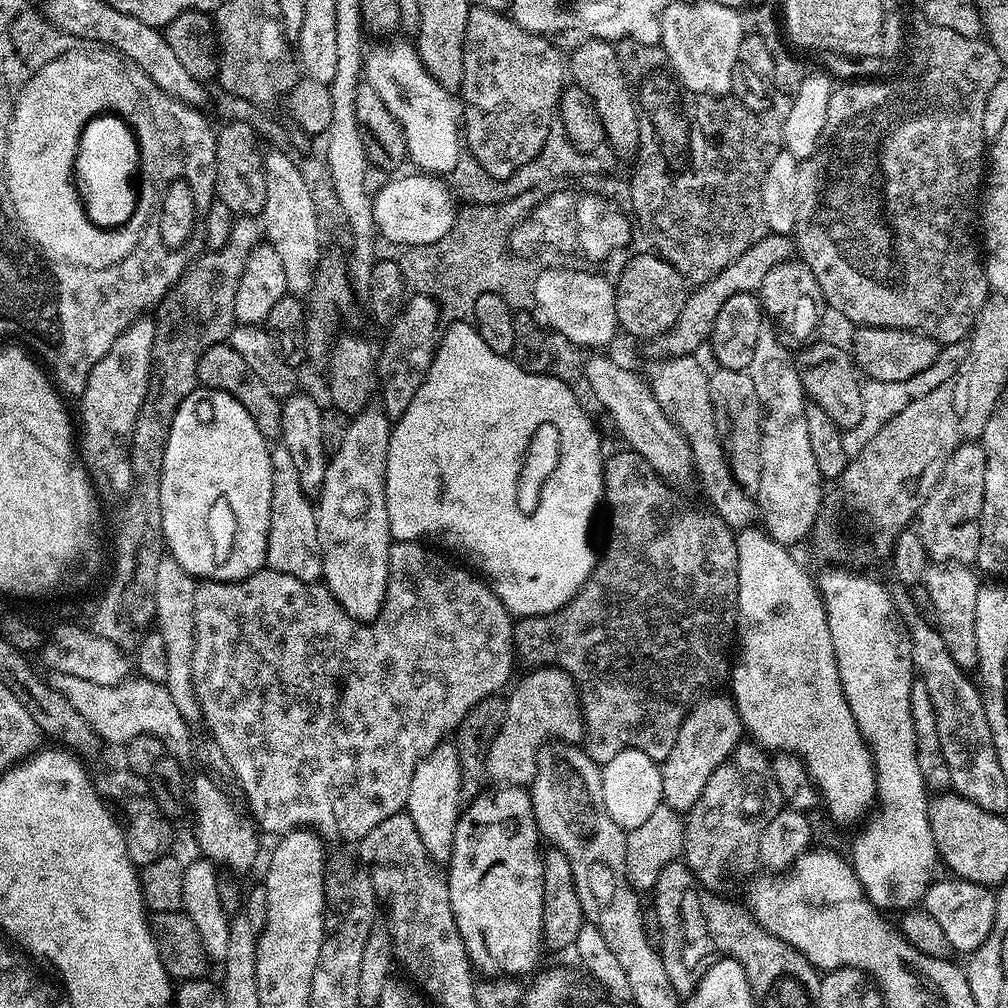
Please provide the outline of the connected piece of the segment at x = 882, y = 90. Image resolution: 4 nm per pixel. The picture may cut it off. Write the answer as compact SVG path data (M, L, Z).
M941 28L935 35L935 48L932 70L923 83L913 87L908 84L883 85L876 78L860 80L857 84L844 84L833 87L829 98L829 110L826 114L825 128L817 142L811 157L799 161L794 186L794 202L796 203L796 230L794 248L799 259L818 278L818 286L824 295L824 303L829 309L841 312L852 326L866 328L901 328L918 334L926 334L934 338L937 344L961 343L976 325L982 306L990 298L988 276L984 272L985 261L978 247L978 214L954 214L954 204L950 200L948 174L952 172L956 148L978 146L978 142L986 142L982 134L982 118L986 111L986 98L990 98L990 90L994 90L994 82L998 82L1005 71L1005 64L998 58L987 39L974 36L954 34L954 30Z

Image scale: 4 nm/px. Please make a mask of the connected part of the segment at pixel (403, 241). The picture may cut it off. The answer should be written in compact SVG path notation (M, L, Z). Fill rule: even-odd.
M425 172L413 173L400 178L398 178L399 176L393 177L394 180L386 183L378 192L375 191L372 201L373 220L375 220L379 235L394 244L400 244L398 246L402 248L434 244L450 232L458 213L457 206L455 207L450 201L452 190L445 179Z

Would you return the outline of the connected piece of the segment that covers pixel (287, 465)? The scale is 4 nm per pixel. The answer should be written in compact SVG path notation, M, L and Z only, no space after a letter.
M283 446L273 447L270 451L270 482L272 483L272 501L270 502L270 530L268 531L268 559L267 567L278 570L282 574L290 574L290 578L298 578L307 584L315 584L324 575L322 570L322 550L318 542L318 522L316 521L316 510L311 500L309 493L302 490L302 481L298 479L298 466L294 466L294 457L290 455L290 450L286 450Z

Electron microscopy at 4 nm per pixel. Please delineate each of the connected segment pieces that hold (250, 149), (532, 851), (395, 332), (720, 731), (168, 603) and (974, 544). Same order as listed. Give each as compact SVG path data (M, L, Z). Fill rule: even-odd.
M229 119L224 129L216 132L216 194L215 199L230 206L236 216L259 217L266 205L266 174L264 173L264 156L260 152L262 140L255 129L244 120Z
M492 786L481 791L474 802L467 805L461 811L460 821L456 823L454 830L454 846L452 856L446 865L446 879L448 881L448 893L450 894L450 906L454 910L454 918L458 926L458 934L468 951L468 958L472 961L472 967L477 973L485 972L488 978L521 978L537 971L536 963L542 953L542 937L544 934L544 858L542 855L542 837L539 828L536 827L536 819L532 813L531 795L520 786Z
M411 295L404 305L404 309L399 316L392 321L387 329L388 337L384 340L384 345L378 348L378 363L374 369L378 377L378 400L382 405L389 421L395 422L400 419L402 414L406 414L406 406L418 394L418 386L422 386L425 374L430 370L432 359L436 353L438 343L438 333L442 328L441 307L436 300L427 295Z
M727 695L707 696L697 699L689 708L688 715L685 716L676 735L674 750L670 750L670 754L660 764L663 803L681 814L687 813L688 809L694 806L694 802L698 802L698 794L702 794L706 782L710 782L710 774L714 774L714 770L718 770L718 766L722 766L722 762L726 762L726 758L742 740L740 715L736 713L735 704Z
M171 558L161 559L156 583L156 619L155 631L162 634L166 641L166 659L168 668L164 679L164 689L174 698L174 706L182 710L182 718L190 726L201 723L200 703L194 694L192 681L192 663L194 662L194 598L198 584L193 577L184 572L176 560Z
M980 442L958 446L942 470L936 489L920 507L918 531L925 553L933 561L971 565L978 554L980 515L986 486L986 454Z

